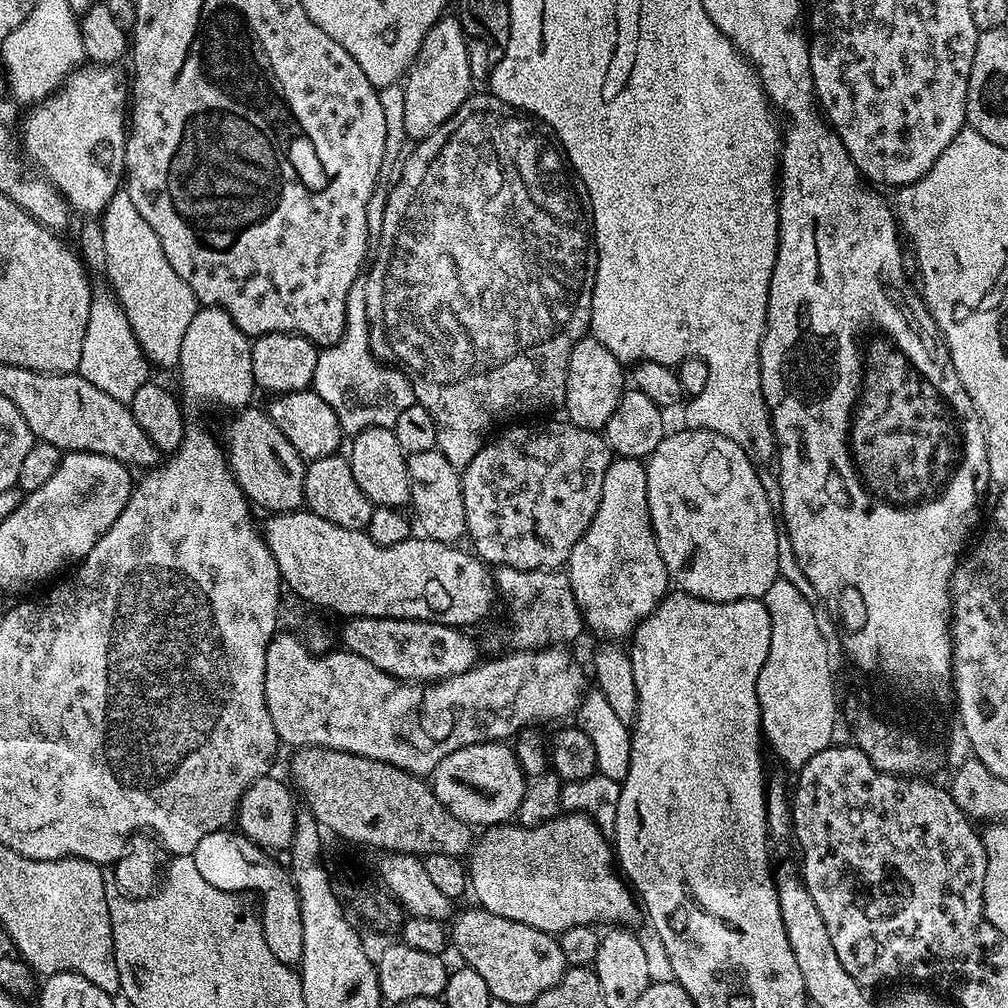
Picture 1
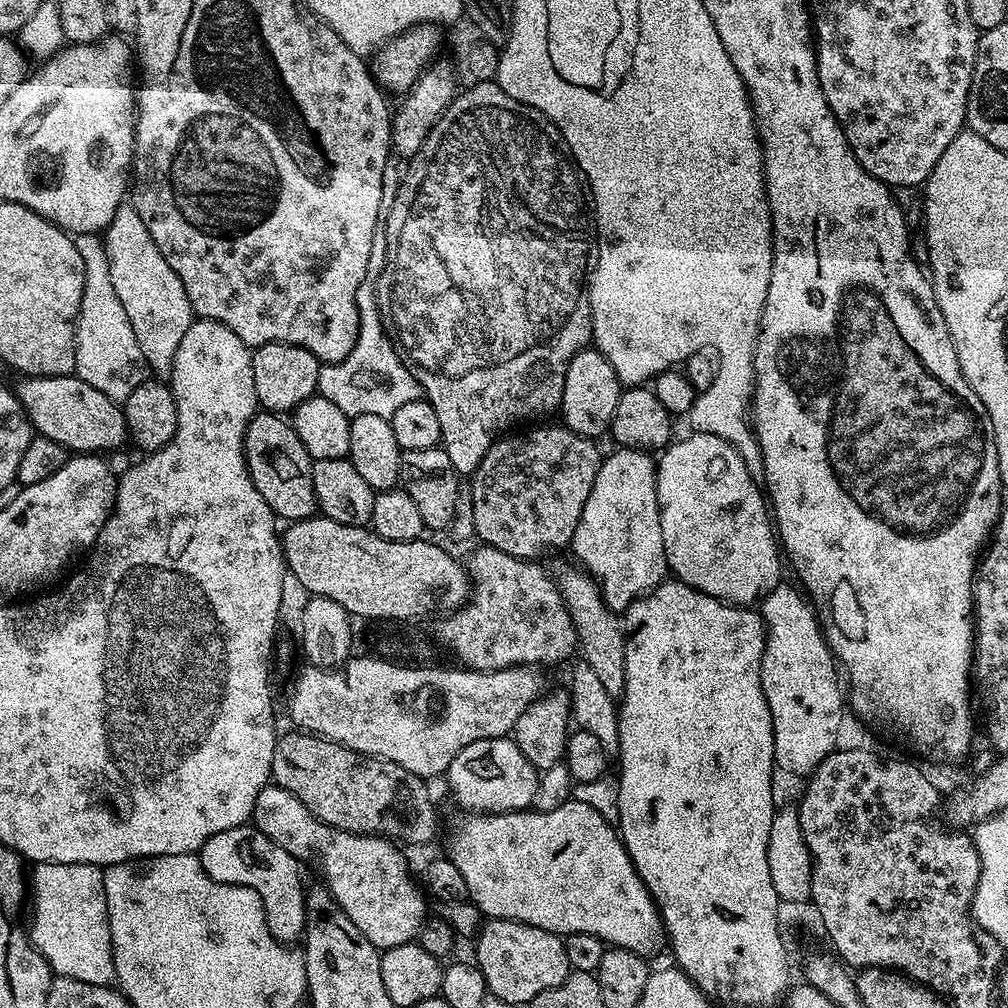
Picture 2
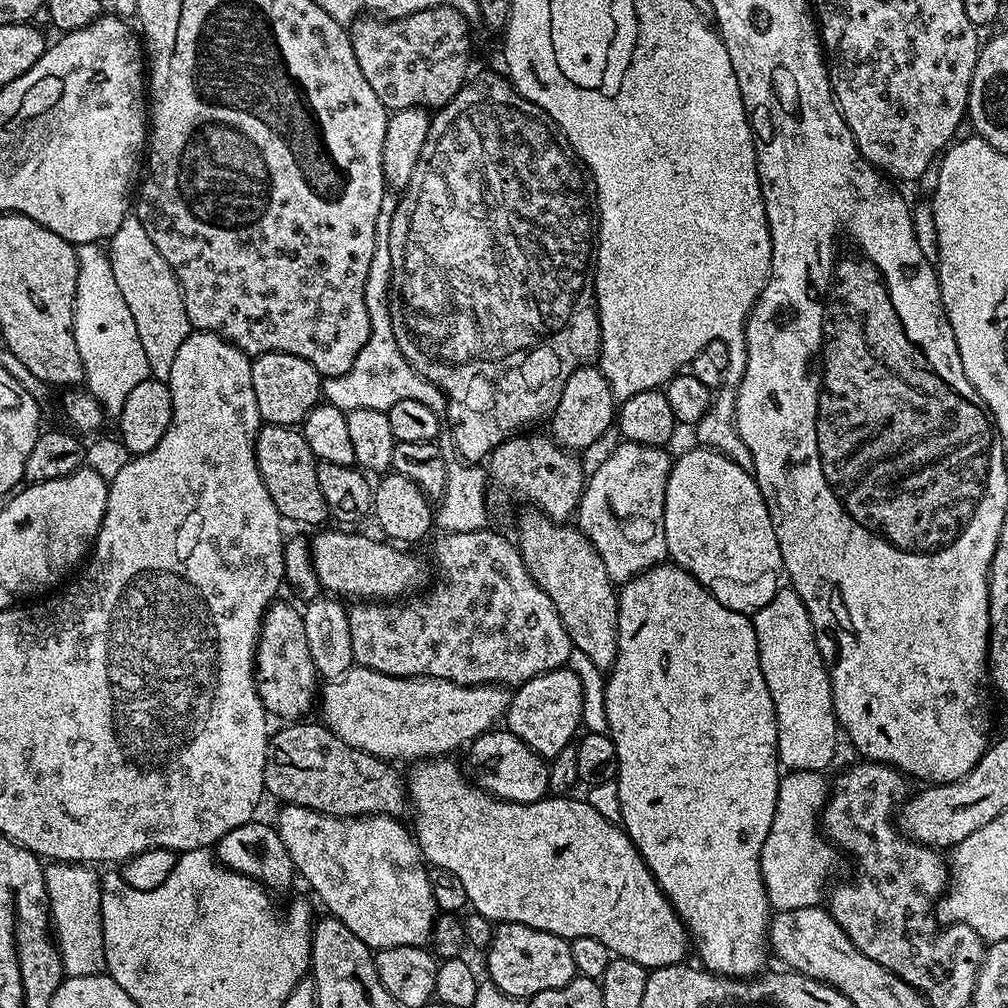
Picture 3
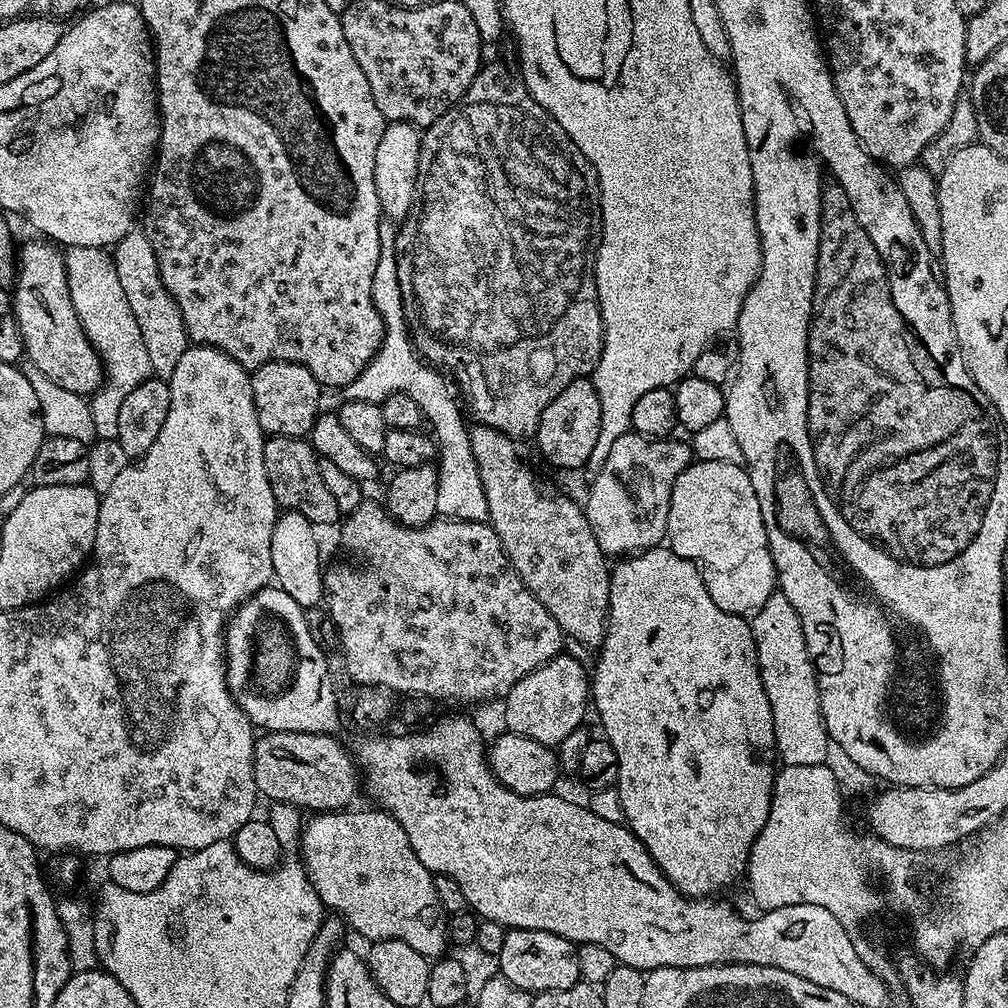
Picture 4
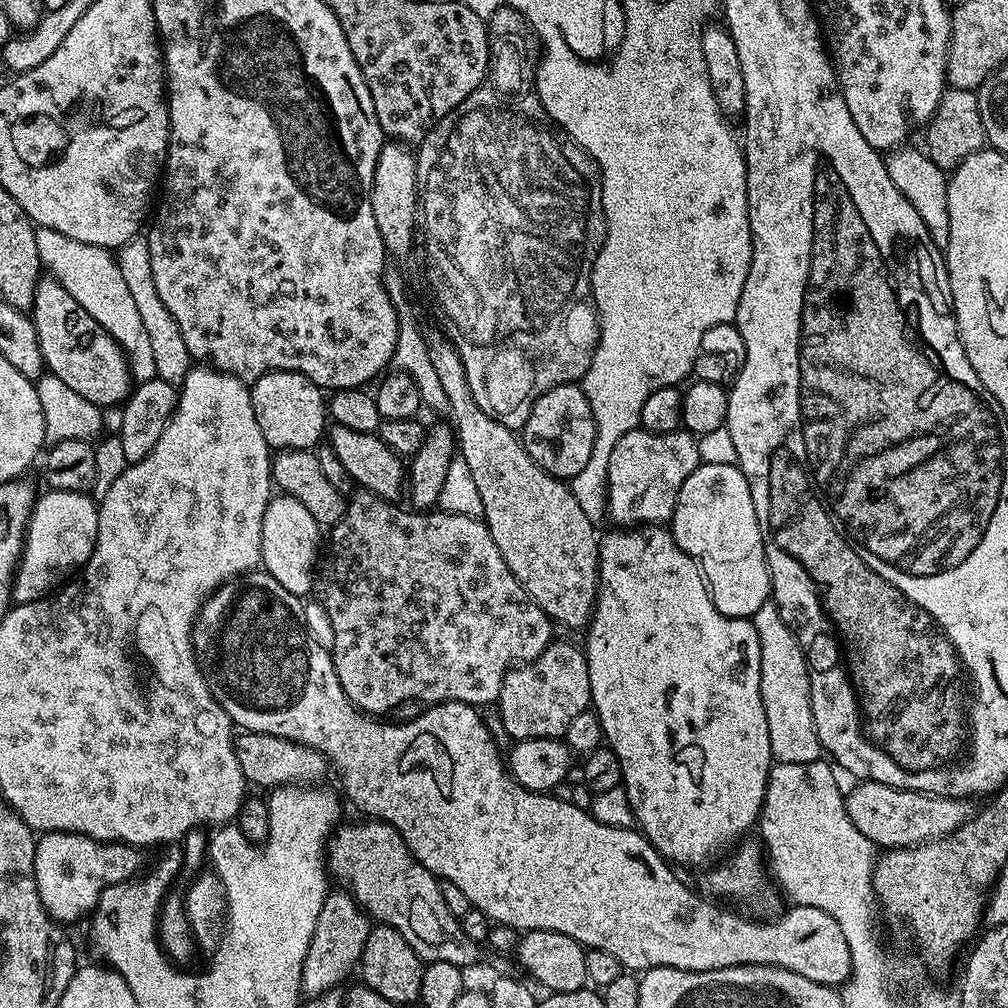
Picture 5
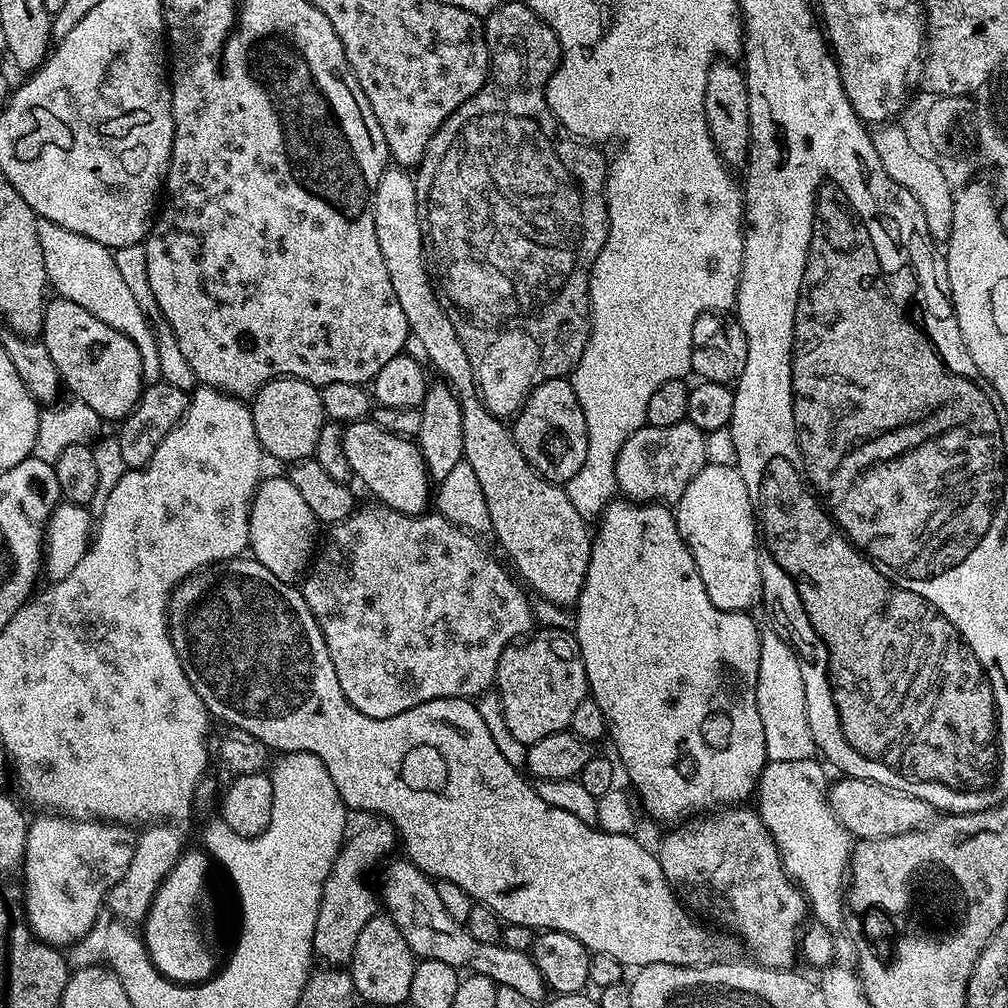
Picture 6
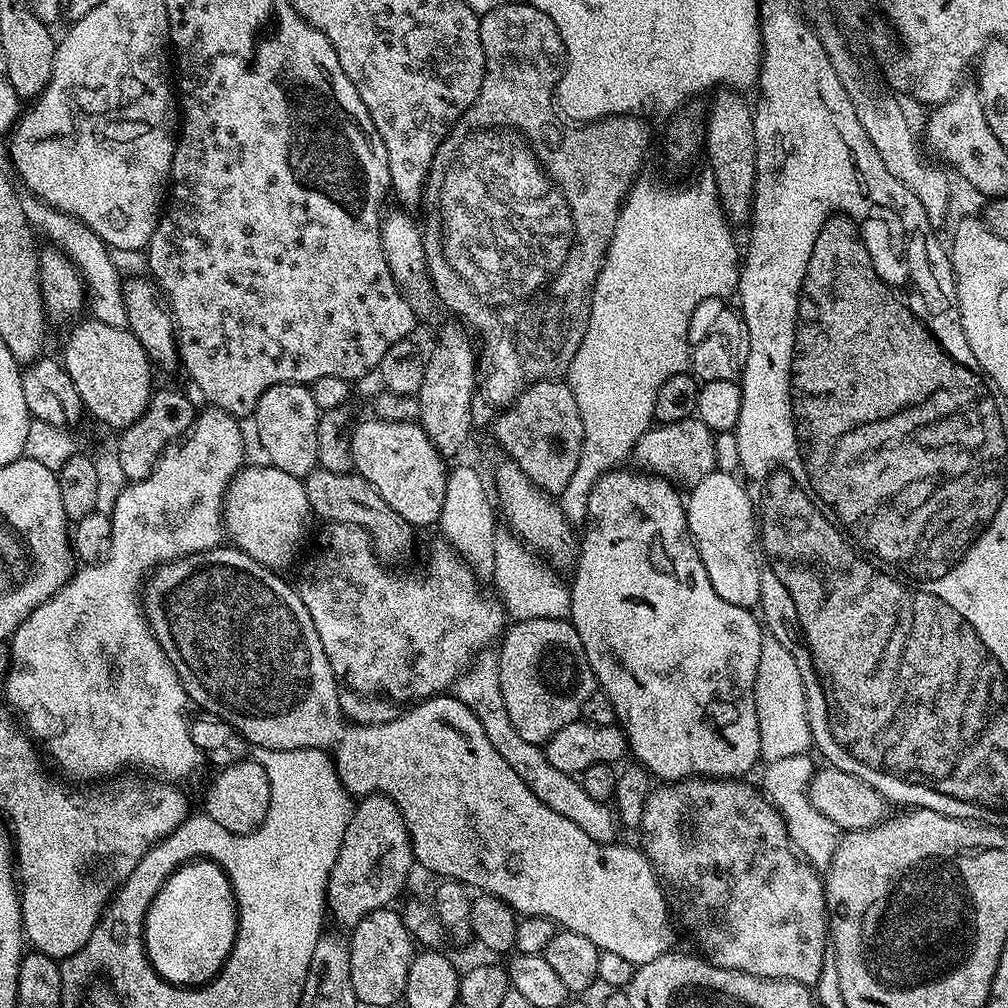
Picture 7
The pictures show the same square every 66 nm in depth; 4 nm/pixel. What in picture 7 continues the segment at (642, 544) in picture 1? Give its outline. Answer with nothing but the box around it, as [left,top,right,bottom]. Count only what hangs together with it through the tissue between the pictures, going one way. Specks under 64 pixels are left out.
[631,416,717,486]

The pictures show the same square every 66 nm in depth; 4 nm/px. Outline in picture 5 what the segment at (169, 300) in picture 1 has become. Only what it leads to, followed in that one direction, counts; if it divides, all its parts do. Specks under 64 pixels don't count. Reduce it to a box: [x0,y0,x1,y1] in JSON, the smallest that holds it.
[115,238,194,386]

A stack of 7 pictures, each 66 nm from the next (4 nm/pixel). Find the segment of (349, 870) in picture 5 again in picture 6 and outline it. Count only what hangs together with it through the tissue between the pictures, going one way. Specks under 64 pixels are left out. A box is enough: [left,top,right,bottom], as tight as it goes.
[380,858,546,1002]

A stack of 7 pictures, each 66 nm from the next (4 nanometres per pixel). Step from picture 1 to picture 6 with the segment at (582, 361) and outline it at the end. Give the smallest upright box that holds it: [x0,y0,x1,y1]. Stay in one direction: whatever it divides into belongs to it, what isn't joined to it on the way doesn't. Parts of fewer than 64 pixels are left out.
[510,379,586,485]

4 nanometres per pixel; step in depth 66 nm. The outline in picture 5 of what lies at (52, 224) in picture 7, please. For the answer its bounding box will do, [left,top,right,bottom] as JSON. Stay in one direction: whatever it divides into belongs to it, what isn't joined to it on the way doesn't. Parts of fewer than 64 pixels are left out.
[36,227,157,381]

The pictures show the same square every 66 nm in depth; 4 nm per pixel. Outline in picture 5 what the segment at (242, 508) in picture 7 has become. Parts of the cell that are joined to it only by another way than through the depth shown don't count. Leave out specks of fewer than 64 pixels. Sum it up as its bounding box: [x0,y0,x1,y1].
[262,494,322,598]

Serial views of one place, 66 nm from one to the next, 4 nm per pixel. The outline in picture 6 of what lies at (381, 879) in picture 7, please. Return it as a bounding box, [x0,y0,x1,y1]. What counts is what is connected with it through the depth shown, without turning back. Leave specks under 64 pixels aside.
[312,818,398,965]

